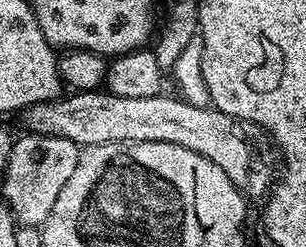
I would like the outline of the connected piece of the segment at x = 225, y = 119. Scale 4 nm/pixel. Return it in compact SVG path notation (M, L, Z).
M99 89L74 91L68 95L26 108L24 117L30 126L27 128L36 135L64 137L79 148L136 141L184 145L184 149L192 149L192 153L200 153L200 157L208 157L208 161L220 165L224 177L228 177L228 181L232 181L232 185L236 185L250 201L265 200L276 182L280 156L270 135L252 121L233 119L231 115L214 110L213 106L197 107L169 93L152 97L116 97Z

